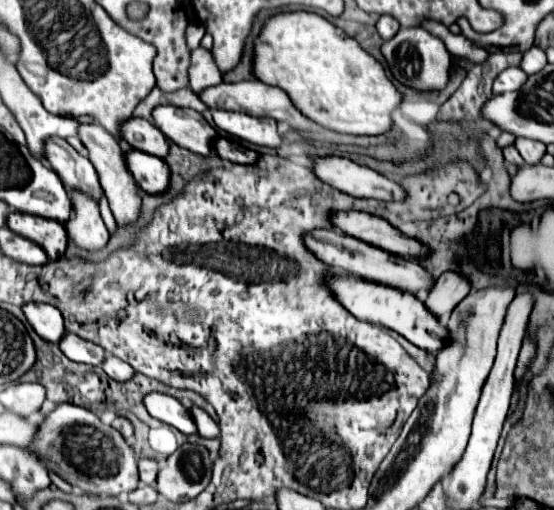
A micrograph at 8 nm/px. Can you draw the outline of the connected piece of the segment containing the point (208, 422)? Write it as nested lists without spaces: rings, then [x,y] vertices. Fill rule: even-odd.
[[[192,405],[192,407],[190,407],[190,415],[192,415],[194,423],[196,423],[198,435],[208,437],[208,439],[212,439],[212,437],[218,437],[218,435],[220,435],[218,425],[212,421],[212,417],[210,417],[210,415],[208,415],[204,409],[200,409],[200,407]]]

